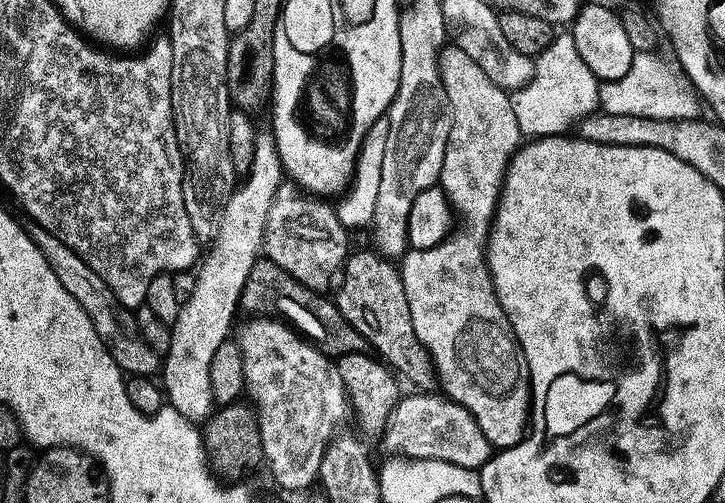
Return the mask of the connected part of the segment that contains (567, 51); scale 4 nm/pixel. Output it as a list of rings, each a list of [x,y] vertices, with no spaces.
[[[557,35],[536,60],[536,79],[512,96],[514,114],[518,118],[520,135],[524,138],[543,138],[561,135],[568,127],[594,115],[600,108],[601,81],[582,62],[578,46],[571,35]]]

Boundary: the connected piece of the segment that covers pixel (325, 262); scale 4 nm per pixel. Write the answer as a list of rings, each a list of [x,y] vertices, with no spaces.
[[[281,183],[269,212],[266,237],[267,259],[309,286],[326,283],[328,275],[339,273],[350,256],[349,233],[337,216],[337,209],[316,200],[319,199],[305,194],[295,183]]]

